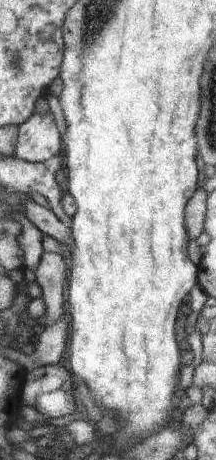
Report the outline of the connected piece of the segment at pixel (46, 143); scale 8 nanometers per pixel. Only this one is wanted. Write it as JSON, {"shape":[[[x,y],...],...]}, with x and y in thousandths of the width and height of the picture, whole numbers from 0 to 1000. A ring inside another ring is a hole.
{"shape":[[[250,246],[157,248],[97,272],[74,339],[134,352],[222,352],[301,324],[301,296],[259,272]]]}

